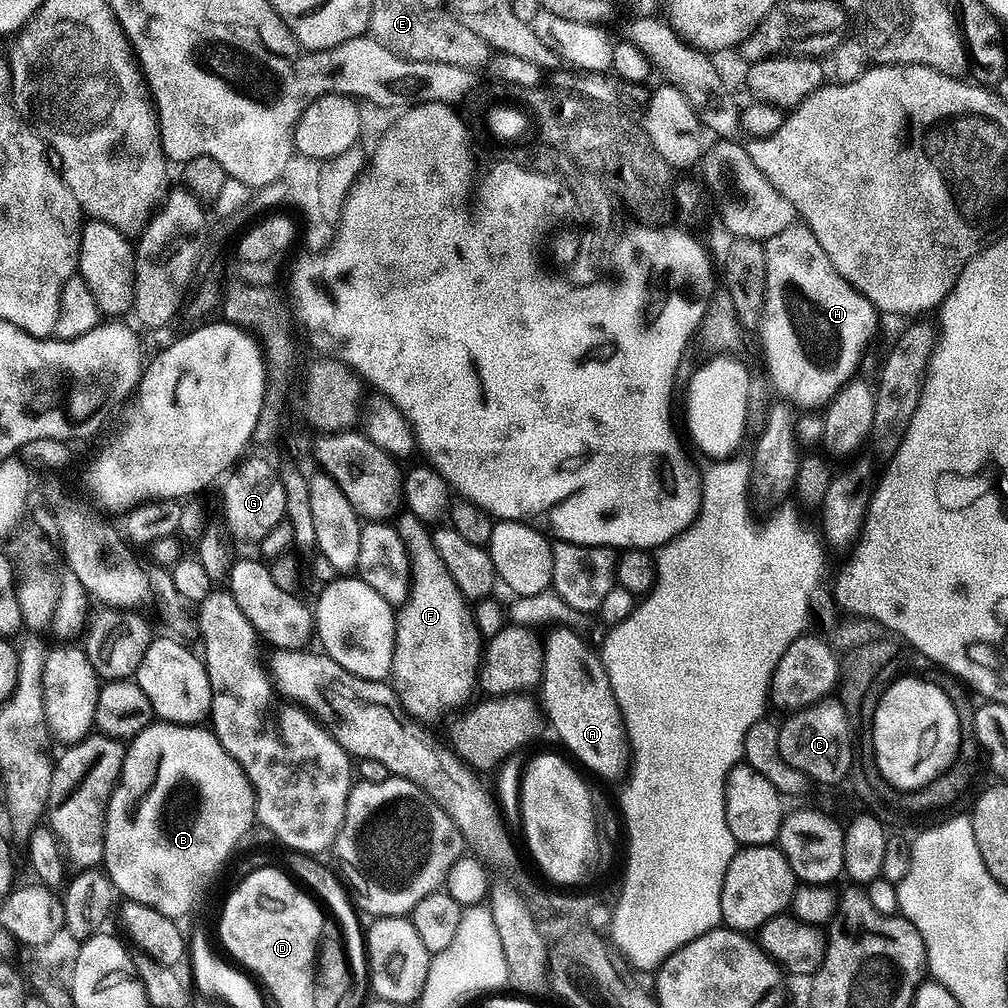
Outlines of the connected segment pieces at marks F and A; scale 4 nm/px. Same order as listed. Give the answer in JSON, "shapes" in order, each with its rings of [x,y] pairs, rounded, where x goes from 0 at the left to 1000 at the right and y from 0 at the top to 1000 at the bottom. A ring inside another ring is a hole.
{"shapes":[[[[395,511],[391,519],[409,556],[409,584],[405,587],[405,596],[396,600],[392,608],[393,624],[387,675],[392,682],[393,689],[397,692],[397,698],[404,704],[406,710],[411,714],[426,716],[425,714],[433,714],[436,710],[442,709],[447,702],[459,703],[469,693],[468,686],[473,686],[474,671],[471,666],[456,667],[458,592],[450,573],[446,573],[446,565],[442,565],[442,558],[438,558],[438,554],[435,554],[435,546],[431,546],[426,521],[419,516],[415,520],[405,520],[405,516],[398,516]]],[[[552,621],[543,632],[539,632],[540,641],[540,672],[534,680],[535,693],[538,695],[538,706],[548,717],[552,730],[584,762],[592,766],[599,774],[614,775],[625,762],[625,743],[623,741],[623,727],[619,724],[619,713],[615,707],[613,696],[607,688],[603,670],[599,659],[590,646],[583,644],[576,628],[568,622]]]]}

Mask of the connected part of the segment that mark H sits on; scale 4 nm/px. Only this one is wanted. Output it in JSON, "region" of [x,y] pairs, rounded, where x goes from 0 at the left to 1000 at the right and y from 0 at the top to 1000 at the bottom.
{"region":[[[788,221],[783,226],[776,228],[774,232],[768,232],[768,236],[757,239],[757,244],[758,296],[754,303],[752,330],[754,329],[754,345],[758,348],[758,363],[762,367],[762,377],[766,380],[767,387],[774,392],[771,394],[777,395],[781,400],[789,403],[791,406],[816,406],[821,398],[827,395],[829,388],[839,378],[846,376],[852,370],[849,368],[852,367],[853,360],[857,357],[857,348],[860,347],[861,340],[864,339],[865,332],[869,329],[869,316],[871,316],[869,305],[851,288],[847,288],[847,284],[843,284],[843,280],[839,280],[839,276],[835,276],[835,272],[831,272],[831,268],[827,268],[827,260],[823,260],[823,256],[819,256],[819,248],[815,248],[815,244],[812,244],[812,236],[808,236],[808,232],[803,226],[799,226],[797,221]]]}

